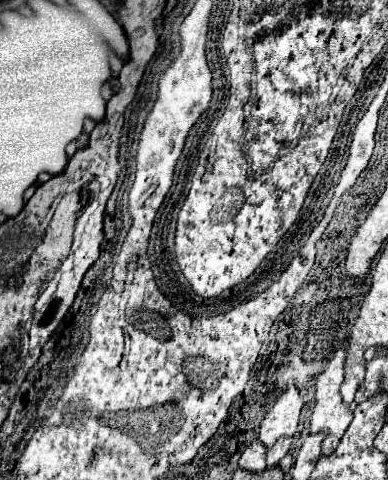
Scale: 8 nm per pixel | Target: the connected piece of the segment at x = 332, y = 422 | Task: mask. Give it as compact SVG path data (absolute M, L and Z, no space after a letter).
M346 342L334 352L334 358L328 362L324 372L316 382L316 406L310 420L310 434L318 434L328 430L322 442L322 454L328 456L336 450L340 438L352 422L352 412L342 404L340 384L344 380L344 358L346 358Z

